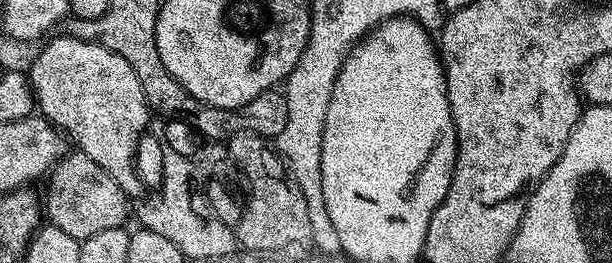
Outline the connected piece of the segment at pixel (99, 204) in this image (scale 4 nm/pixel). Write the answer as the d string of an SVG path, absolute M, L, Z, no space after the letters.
M81 153L66 154L58 164L50 168L45 183L45 218L53 226L64 229L68 237L81 241L96 237L96 233L104 233L104 229L116 229L127 222L126 192L120 189L120 185L116 185L114 178L100 164L92 161L92 157Z

